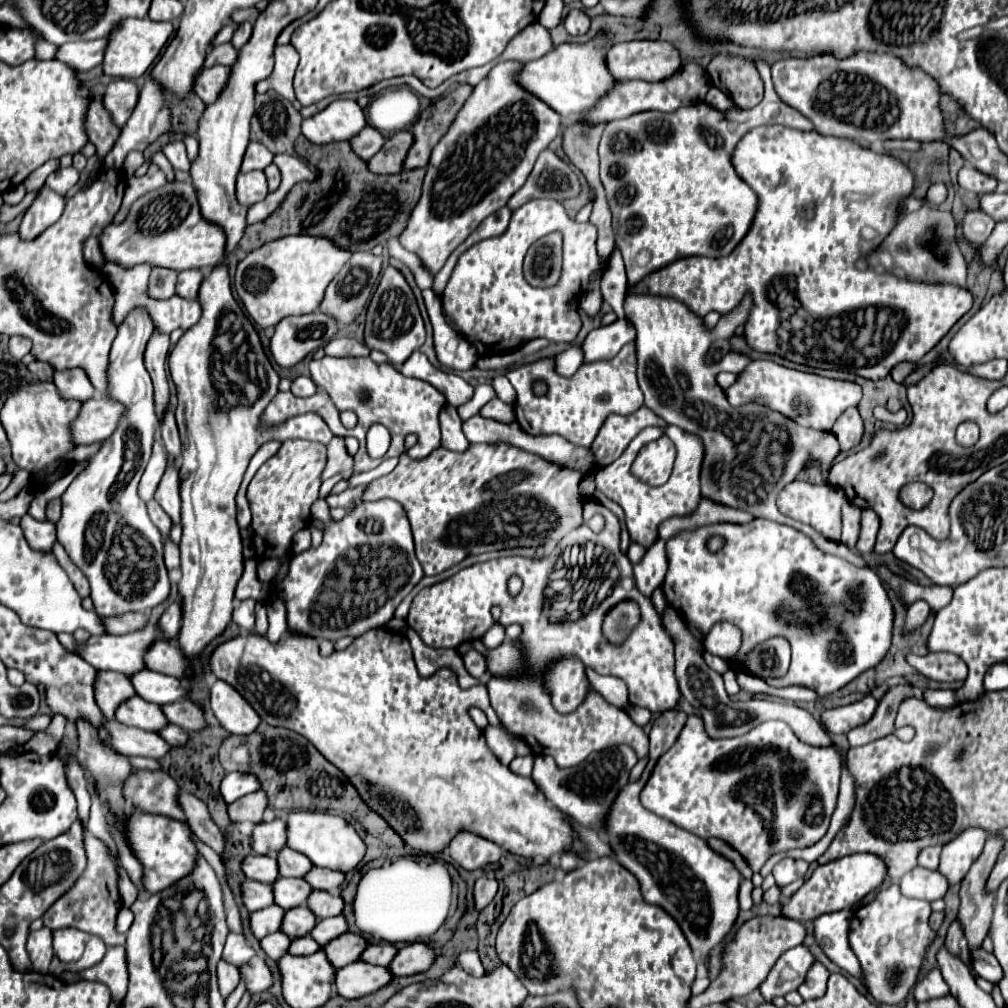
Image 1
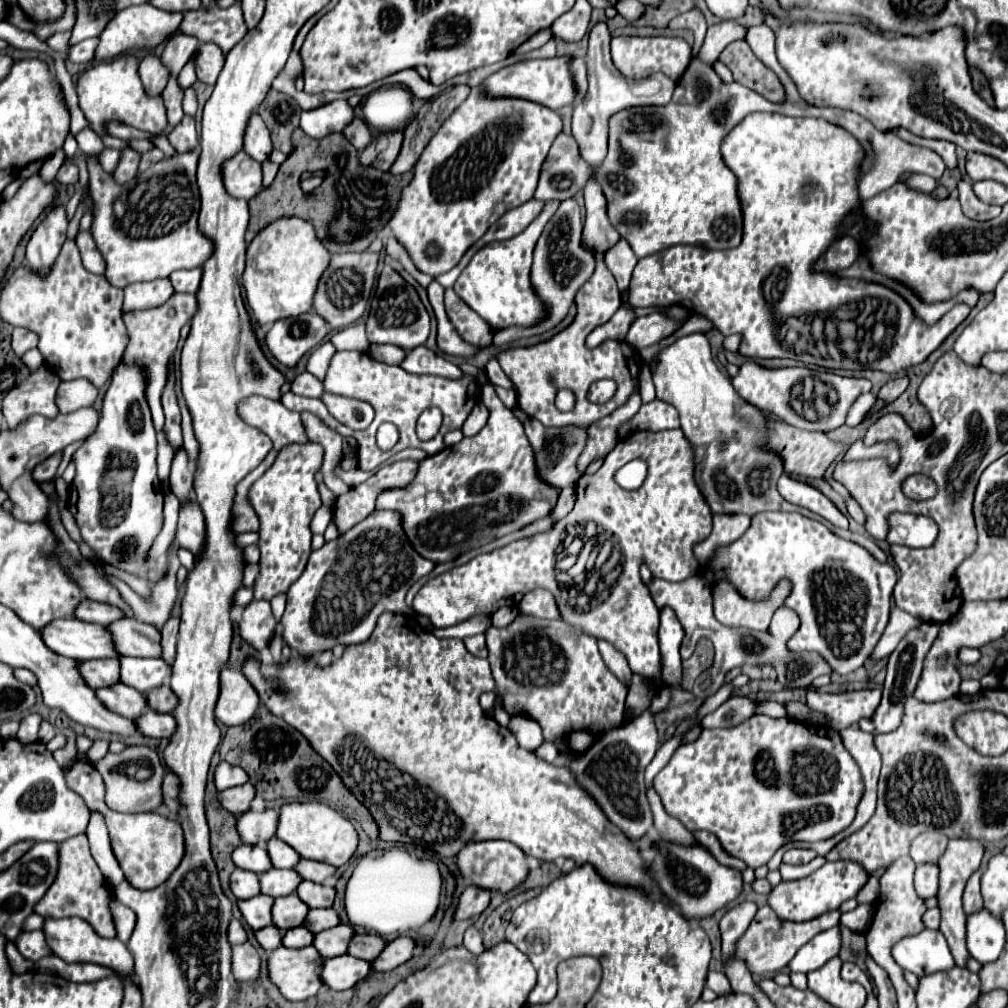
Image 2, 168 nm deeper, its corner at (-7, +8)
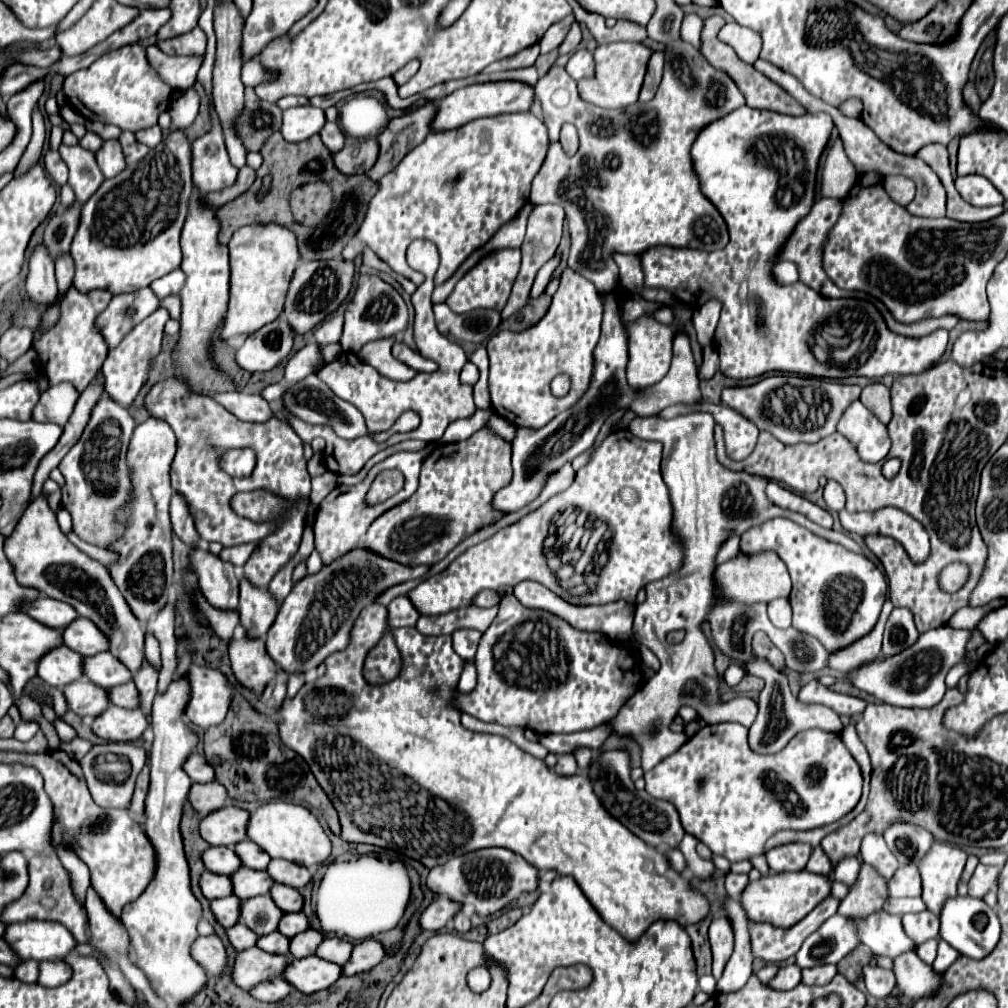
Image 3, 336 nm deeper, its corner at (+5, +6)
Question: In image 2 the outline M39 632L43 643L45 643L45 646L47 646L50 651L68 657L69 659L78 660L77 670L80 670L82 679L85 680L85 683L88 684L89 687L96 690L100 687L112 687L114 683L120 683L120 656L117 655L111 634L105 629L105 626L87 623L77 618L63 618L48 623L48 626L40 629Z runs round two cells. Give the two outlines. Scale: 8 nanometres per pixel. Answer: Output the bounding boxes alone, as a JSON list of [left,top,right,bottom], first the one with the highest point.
[[39,618,120,661],[77,658,120,690]]

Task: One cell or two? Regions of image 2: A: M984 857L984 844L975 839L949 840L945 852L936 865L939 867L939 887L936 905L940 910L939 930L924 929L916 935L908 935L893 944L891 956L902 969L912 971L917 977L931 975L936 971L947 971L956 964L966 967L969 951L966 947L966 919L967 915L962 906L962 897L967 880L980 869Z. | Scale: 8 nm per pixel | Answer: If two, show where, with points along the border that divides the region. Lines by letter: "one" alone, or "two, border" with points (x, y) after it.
A: two, border (940, 930), (948, 947), (956, 963)

